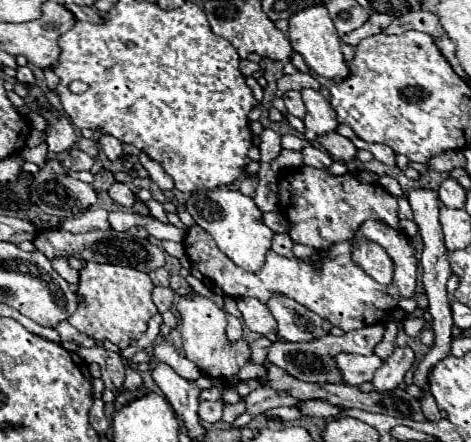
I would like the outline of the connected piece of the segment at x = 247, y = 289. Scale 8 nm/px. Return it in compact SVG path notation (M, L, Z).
M368 220L356 232L356 238L358 240L368 238L386 248L386 252L392 256L392 260L396 264L392 284L388 284L388 286L376 284L376 280L372 280L366 272L360 272L360 268L356 264L352 264L352 260L350 260L352 246L348 242L336 244L326 256L320 254L320 268L316 268L314 264L302 262L298 258L278 256L276 252L270 250L266 256L264 268L258 274L248 274L240 266L236 266L224 252L218 250L212 236L196 224L186 232L186 238L182 244L184 244L186 256L190 258L192 266L198 268L206 278L210 278L226 296L230 296L230 298L250 296L250 298L258 298L260 302L268 302L272 294L284 294L284 296L296 300L298 304L306 306L320 318L330 320L332 326L340 326L344 332L350 332L356 328L364 328L364 326L382 322L382 318L398 306L398 300L410 298L416 288L414 248L408 244L408 240L404 236L400 236L396 230L388 228L386 224L382 224L378 220Z

